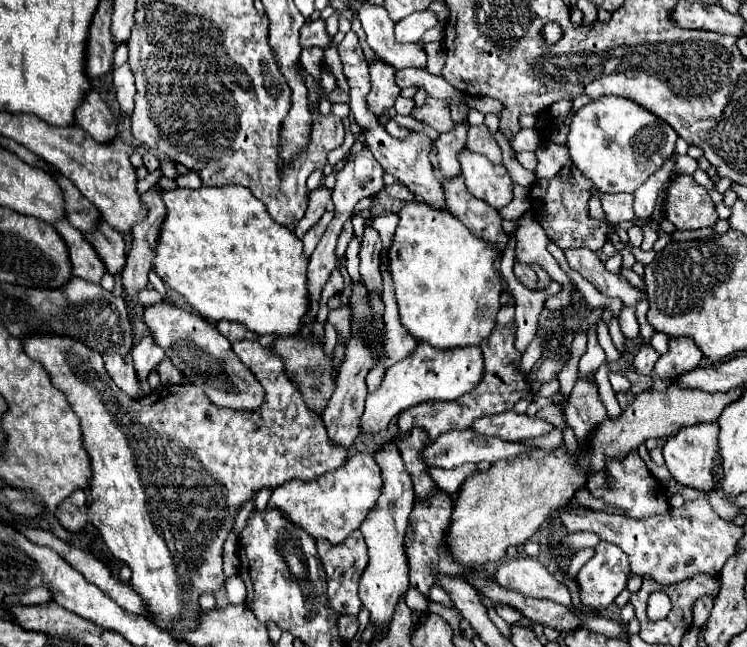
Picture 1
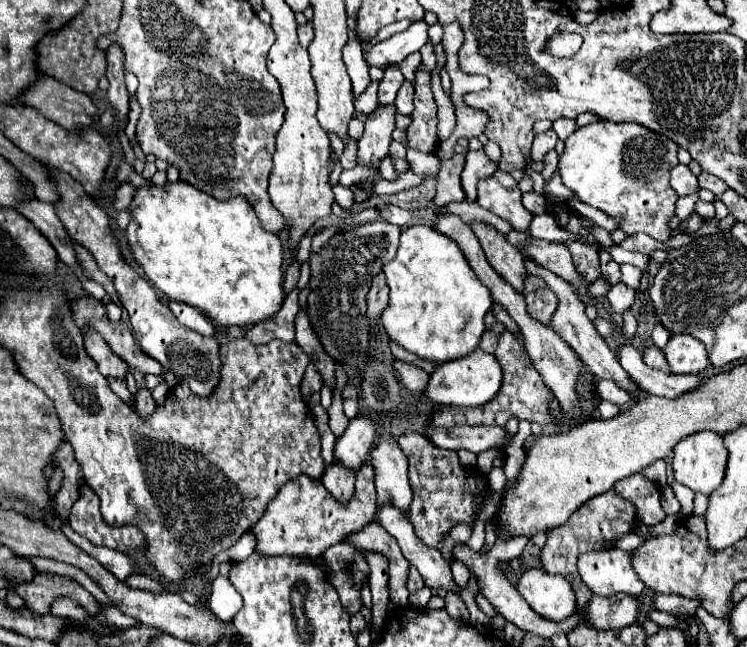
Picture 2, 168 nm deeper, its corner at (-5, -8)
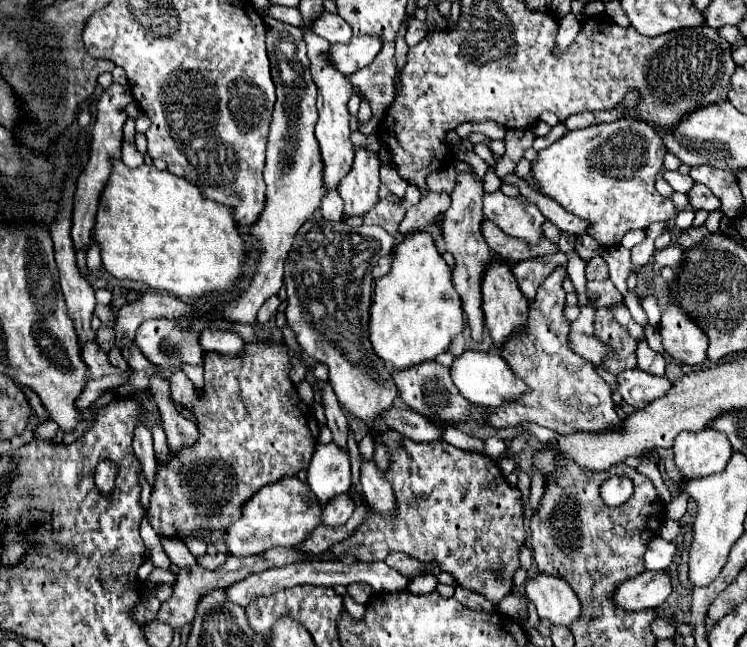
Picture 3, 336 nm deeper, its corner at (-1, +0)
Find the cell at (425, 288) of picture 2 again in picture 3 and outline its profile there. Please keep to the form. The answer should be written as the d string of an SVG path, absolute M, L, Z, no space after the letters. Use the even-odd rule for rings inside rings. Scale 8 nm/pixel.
M410 232L392 252L392 268L374 284L370 340L392 370L434 360L466 328L462 298L452 284L452 270L428 232Z

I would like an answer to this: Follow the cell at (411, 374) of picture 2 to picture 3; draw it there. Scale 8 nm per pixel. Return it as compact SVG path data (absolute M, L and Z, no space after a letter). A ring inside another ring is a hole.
M424 362L424 364L410 366L406 370L396 370L392 378L394 378L396 386L398 386L400 398L412 410L416 410L418 414L426 416L428 420L432 420L436 424L444 424L444 422L450 422L450 420L464 420L468 410L470 410L470 402L466 402L456 392L456 386L452 384L452 378L450 378L450 370L436 364L436 362Z

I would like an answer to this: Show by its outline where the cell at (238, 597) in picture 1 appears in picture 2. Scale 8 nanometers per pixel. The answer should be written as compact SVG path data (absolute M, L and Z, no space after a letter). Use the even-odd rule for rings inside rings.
M218 576L212 582L212 594L210 594L208 608L210 612L214 612L214 616L220 622L230 622L236 616L236 612L242 608L242 598L226 576Z

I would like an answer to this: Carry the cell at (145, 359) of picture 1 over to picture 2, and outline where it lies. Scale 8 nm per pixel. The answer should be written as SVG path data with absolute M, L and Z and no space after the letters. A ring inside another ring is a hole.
M146 388L138 390L136 406L134 406L134 408L136 408L136 412L140 412L140 416L148 416L148 414L154 412L156 404L154 404L154 400L152 400L152 396L150 396L150 390L146 390Z

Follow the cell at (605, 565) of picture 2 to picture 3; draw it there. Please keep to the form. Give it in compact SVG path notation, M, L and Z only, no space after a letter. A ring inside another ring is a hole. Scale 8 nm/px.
M654 538L648 542L648 548L644 552L644 568L646 570L664 570L672 562L672 556L676 552L676 546L672 542L666 542L662 538Z

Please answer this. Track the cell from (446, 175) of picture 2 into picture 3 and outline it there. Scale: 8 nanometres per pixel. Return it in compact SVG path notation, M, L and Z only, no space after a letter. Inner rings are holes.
M428 192L428 194L424 194L416 206L408 208L404 220L400 222L400 232L408 234L408 232L414 232L414 230L426 230L440 212L448 210L448 204L450 204L448 192Z

